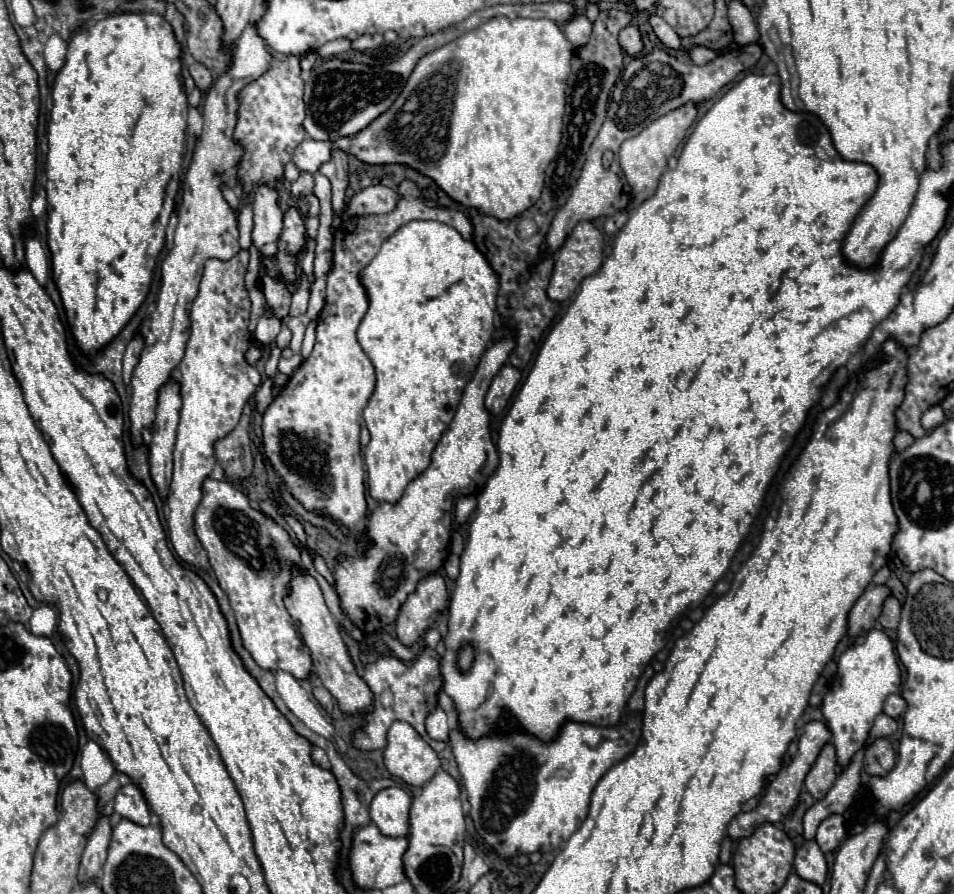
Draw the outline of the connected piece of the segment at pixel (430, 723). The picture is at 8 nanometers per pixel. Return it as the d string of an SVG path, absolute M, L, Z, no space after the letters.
M437 706L429 718L427 718L427 732L431 738L435 740L445 740L447 742L447 736L449 736L450 727L447 726L447 716L445 712Z

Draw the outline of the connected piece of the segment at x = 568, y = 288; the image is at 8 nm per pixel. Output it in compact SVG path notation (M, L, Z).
M587 220L579 222L571 230L571 234L565 238L559 252L555 254L555 270L551 276L551 284L547 288L547 296L551 300L557 300L557 302L569 300L575 294L581 280L595 274L601 268L601 260L603 260L603 236L601 236L601 232Z

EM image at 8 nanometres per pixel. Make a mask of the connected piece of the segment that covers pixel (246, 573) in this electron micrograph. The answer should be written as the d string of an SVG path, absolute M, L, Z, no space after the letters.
M207 478L203 482L203 500L195 512L195 534L201 540L203 548L209 554L209 564L217 576L219 586L227 594L231 608L237 618L237 626L243 638L243 646L251 652L253 660L265 670L283 670L293 674L297 680L309 680L311 674L311 656L307 646L303 644L297 628L283 604L283 598L291 592L291 574L293 568L301 568L301 552L291 542L291 536L285 528L281 528L273 518L255 510L249 504L249 498L229 482L219 482Z

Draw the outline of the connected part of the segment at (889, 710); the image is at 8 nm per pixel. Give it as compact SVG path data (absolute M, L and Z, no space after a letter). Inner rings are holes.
M891 694L887 700L885 700L885 714L891 716L891 718L897 718L901 716L905 710L905 700L901 698L901 694Z

